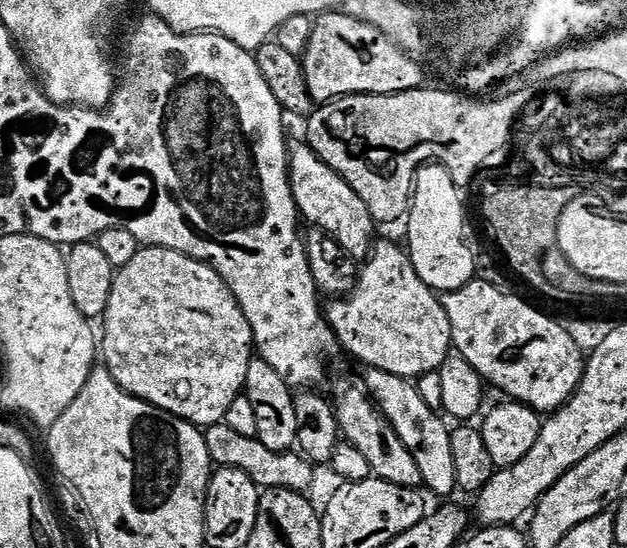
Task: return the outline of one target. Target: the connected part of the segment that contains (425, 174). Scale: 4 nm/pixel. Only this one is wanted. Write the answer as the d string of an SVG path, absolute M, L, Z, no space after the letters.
M427 164L418 171L414 180L414 196L408 215L410 226L410 246L408 253L420 280L435 292L459 290L475 281L478 270L478 258L474 255L474 246L470 243L470 222L466 219L466 202L462 199L463 191L454 180L453 174L441 164Z

